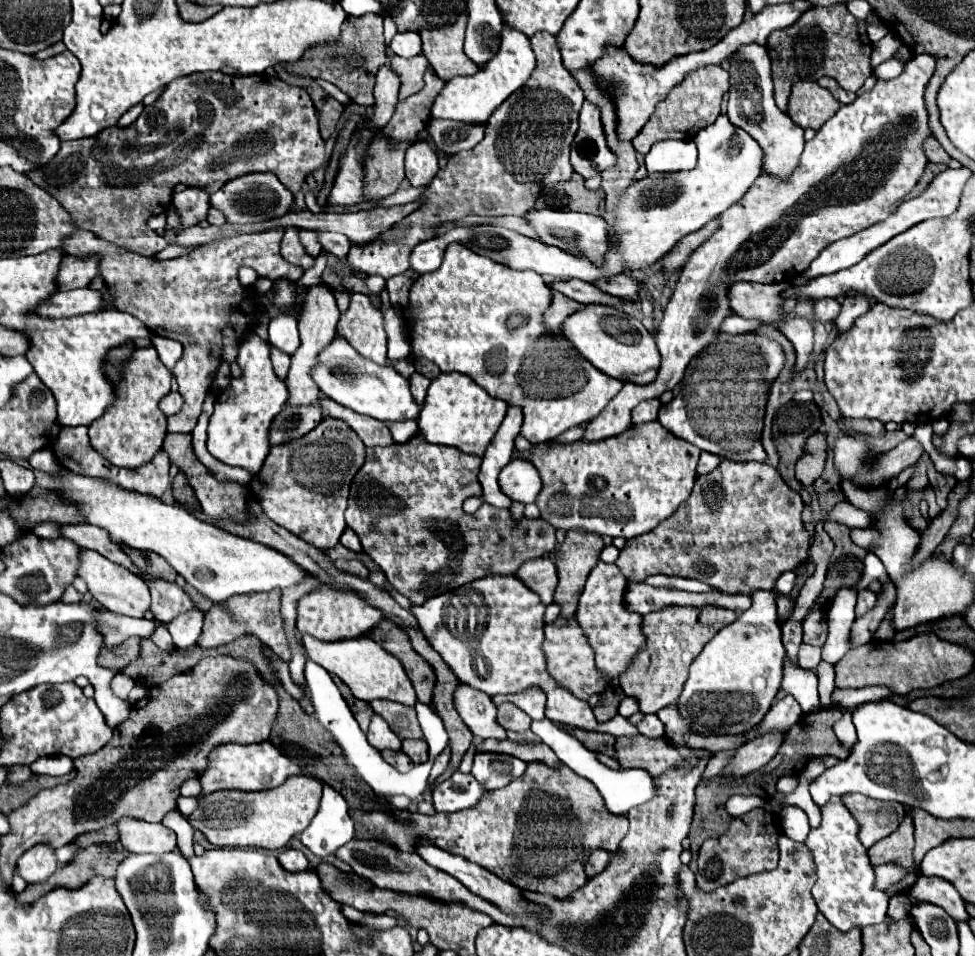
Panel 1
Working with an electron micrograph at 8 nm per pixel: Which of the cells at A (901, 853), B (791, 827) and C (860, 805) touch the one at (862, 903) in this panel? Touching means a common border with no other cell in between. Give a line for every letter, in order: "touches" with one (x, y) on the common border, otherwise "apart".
A: touches (869, 858)
B: touches (808, 834)
C: touches (855, 820)

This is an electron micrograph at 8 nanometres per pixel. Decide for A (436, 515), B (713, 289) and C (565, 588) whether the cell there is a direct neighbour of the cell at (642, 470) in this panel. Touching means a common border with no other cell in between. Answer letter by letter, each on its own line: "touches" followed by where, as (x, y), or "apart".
A: touches (548, 523)
B: touches (607, 437)
C: touches (585, 531)

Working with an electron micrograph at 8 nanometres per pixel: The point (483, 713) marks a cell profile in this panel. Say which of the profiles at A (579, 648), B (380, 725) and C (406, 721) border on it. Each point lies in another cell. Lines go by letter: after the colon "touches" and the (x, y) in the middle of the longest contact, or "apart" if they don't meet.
A: apart
B: apart
C: apart

